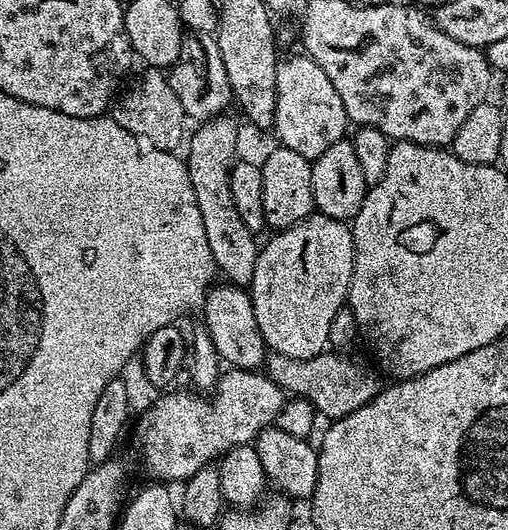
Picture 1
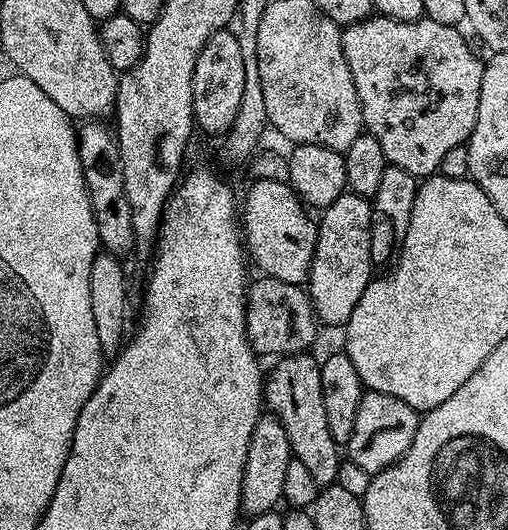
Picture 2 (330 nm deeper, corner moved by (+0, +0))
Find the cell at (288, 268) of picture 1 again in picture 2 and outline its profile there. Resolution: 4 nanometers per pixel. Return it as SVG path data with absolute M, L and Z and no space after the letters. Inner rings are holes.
M344 191L328 208L323 209L316 230L316 249L308 271L306 291L312 297L317 317L328 324L347 324L362 290L374 279L372 272L372 216L369 197Z

